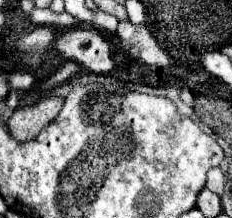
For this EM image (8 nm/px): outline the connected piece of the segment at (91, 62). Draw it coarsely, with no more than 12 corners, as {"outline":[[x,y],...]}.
{"outline":[[70,29],[58,39],[64,59],[108,74],[116,66],[96,29]]}

